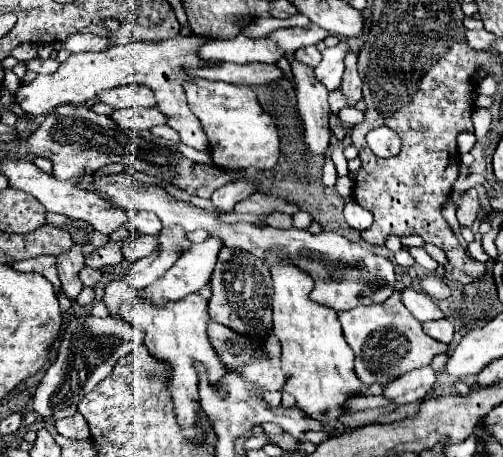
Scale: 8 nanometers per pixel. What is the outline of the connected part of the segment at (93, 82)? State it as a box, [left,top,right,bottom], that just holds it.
[16,36,220,150]

